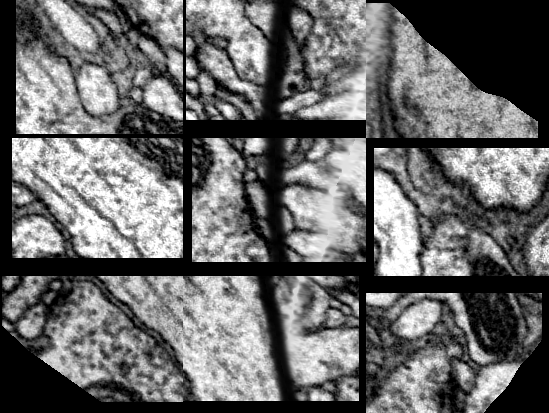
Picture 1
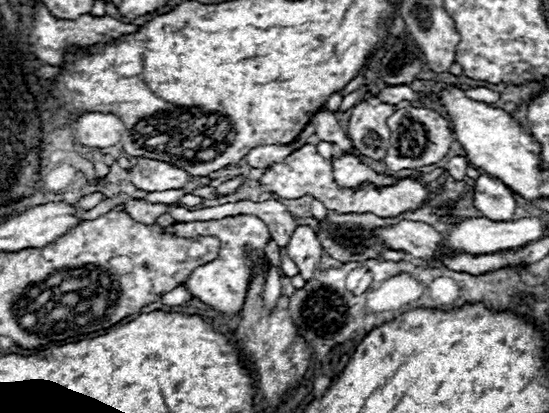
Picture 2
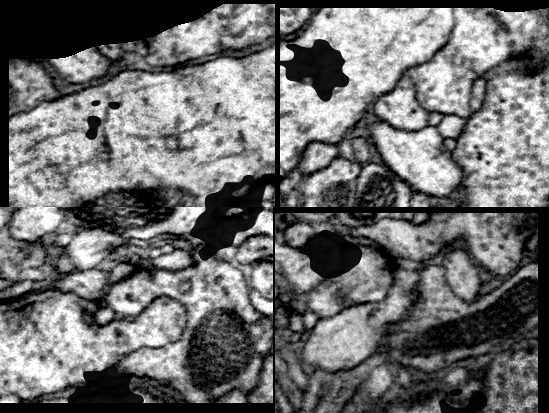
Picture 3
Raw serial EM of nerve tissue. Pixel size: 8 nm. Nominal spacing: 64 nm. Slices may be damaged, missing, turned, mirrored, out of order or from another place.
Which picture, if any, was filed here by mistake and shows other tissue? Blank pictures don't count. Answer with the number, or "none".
none

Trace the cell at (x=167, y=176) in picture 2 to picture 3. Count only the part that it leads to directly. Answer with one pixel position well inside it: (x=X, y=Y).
(x=88, y=247)

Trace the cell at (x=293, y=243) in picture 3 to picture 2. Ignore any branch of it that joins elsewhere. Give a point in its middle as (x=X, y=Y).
(x=349, y=172)

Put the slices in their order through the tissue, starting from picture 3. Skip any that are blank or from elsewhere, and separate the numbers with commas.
3, 1, 2

